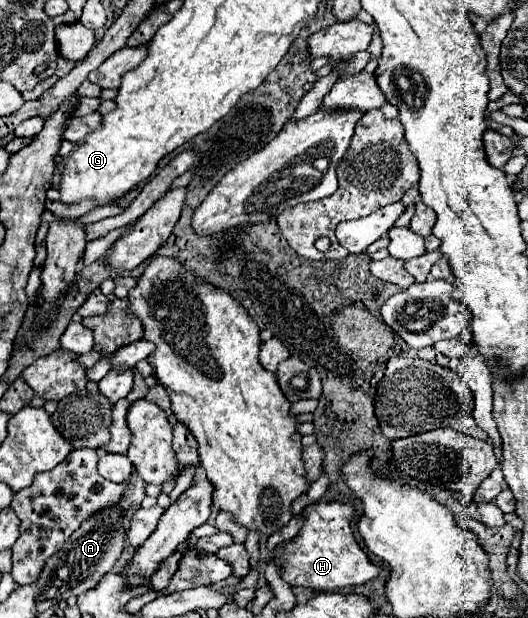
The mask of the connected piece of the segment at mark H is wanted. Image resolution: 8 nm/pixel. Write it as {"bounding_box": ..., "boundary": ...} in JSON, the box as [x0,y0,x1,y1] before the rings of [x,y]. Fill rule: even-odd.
{"bounding_box":[282,503,380,591],"boundary":[[[316,503],[308,507],[306,521],[296,535],[294,543],[286,547],[284,563],[282,563],[282,579],[294,587],[308,587],[314,591],[338,591],[352,585],[364,585],[380,575],[380,567],[374,565],[364,549],[354,539],[350,521],[354,515],[354,507],[348,503]]]}

